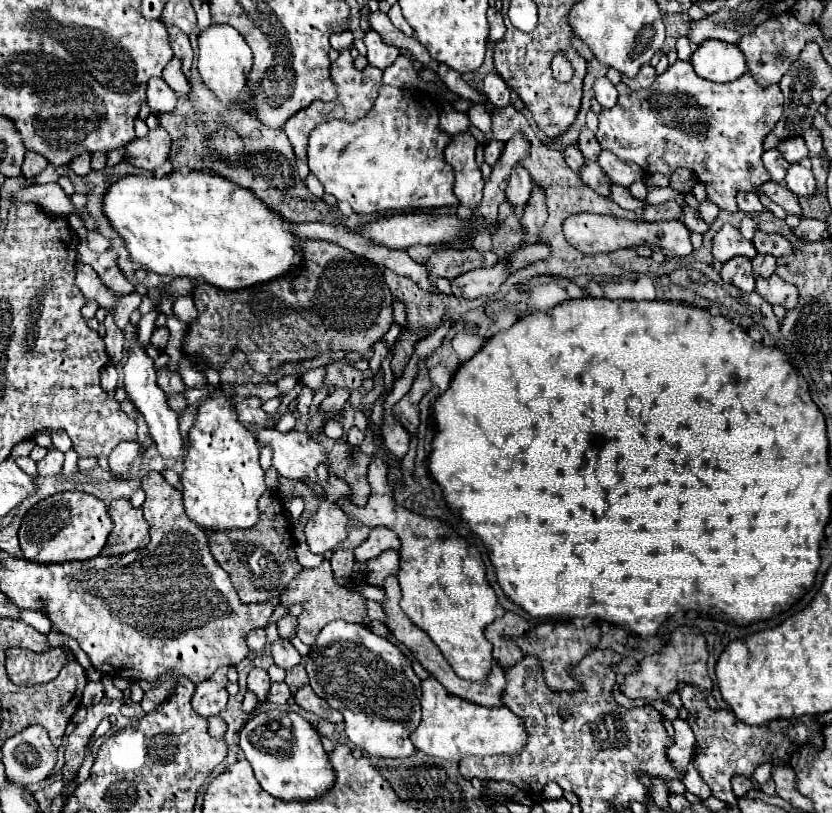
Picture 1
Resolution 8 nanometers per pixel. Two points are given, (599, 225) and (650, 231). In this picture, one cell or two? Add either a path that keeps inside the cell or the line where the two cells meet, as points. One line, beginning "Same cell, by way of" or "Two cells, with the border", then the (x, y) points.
Same cell, by way of (626, 228)

